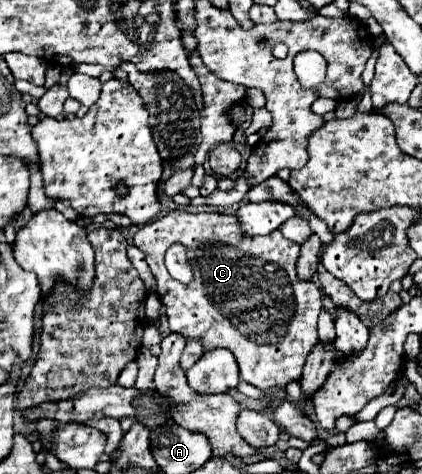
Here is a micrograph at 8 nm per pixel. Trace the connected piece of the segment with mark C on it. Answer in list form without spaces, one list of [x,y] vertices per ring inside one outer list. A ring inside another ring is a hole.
[[[170,211],[164,217],[140,227],[140,231],[134,235],[134,245],[146,253],[146,263],[158,283],[156,293],[166,307],[166,319],[174,333],[200,341],[204,351],[216,347],[230,349],[238,361],[240,377],[258,389],[284,387],[286,383],[300,379],[306,355],[318,341],[316,321],[322,309],[322,293],[314,281],[302,281],[296,273],[296,261],[300,253],[298,243],[284,239],[278,229],[264,237],[250,237],[242,233],[242,225],[236,215],[194,215],[186,211]],[[154,239],[170,239],[170,243],[180,241],[186,245],[190,263],[194,267],[192,283],[182,285],[170,277],[164,267],[164,253],[168,245],[156,243]]]

